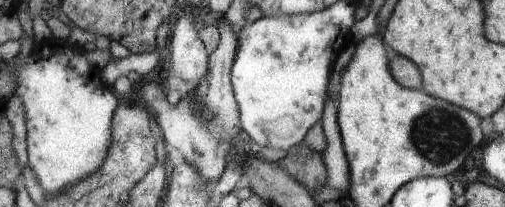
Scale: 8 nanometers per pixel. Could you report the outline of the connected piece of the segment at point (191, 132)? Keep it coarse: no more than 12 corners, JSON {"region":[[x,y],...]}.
{"region":[[219,16],[208,72],[174,105],[140,80],[160,137],[217,181],[241,132],[231,89],[237,39]]}

